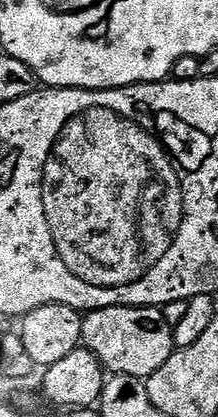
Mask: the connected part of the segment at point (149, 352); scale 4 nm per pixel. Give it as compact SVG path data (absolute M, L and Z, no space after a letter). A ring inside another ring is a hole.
M114 305L90 310L83 317L82 344L90 353L97 355L104 370L144 379L153 376L177 348L175 330L167 321L163 309L138 305Z

